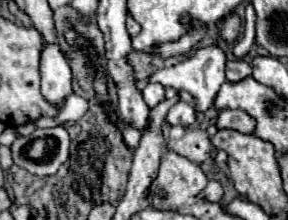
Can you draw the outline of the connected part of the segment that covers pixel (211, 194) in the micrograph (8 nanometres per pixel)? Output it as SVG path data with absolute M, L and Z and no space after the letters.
M210 180L208 186L200 192L202 202L220 202L222 200L222 186L216 180Z

